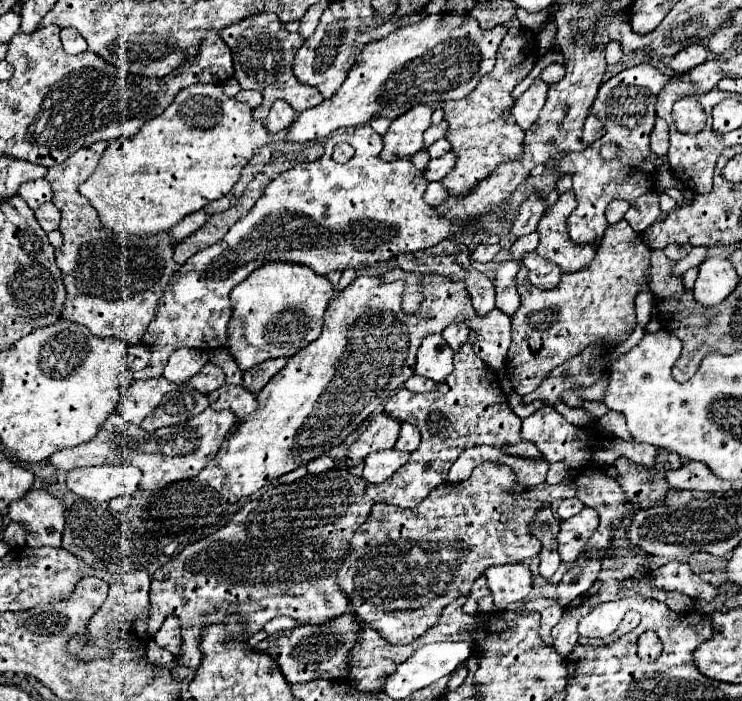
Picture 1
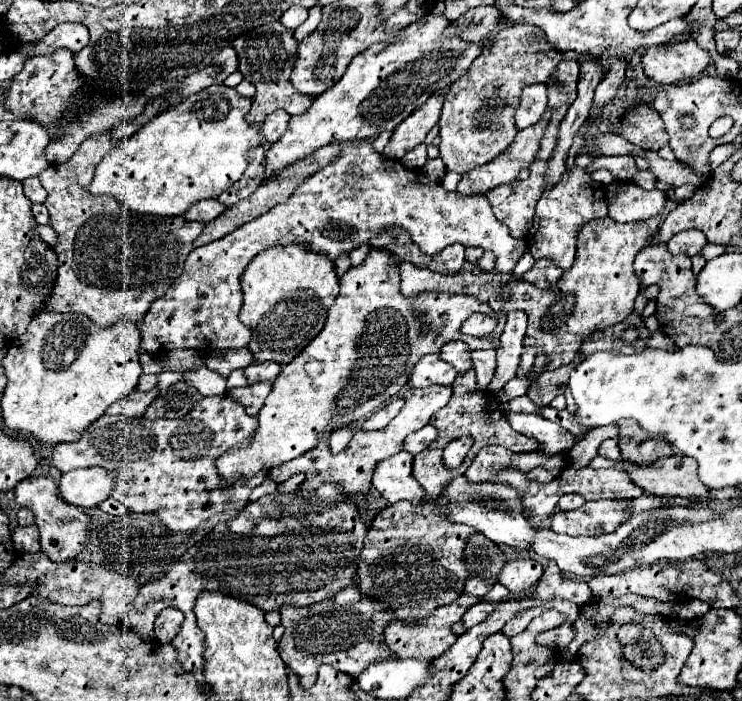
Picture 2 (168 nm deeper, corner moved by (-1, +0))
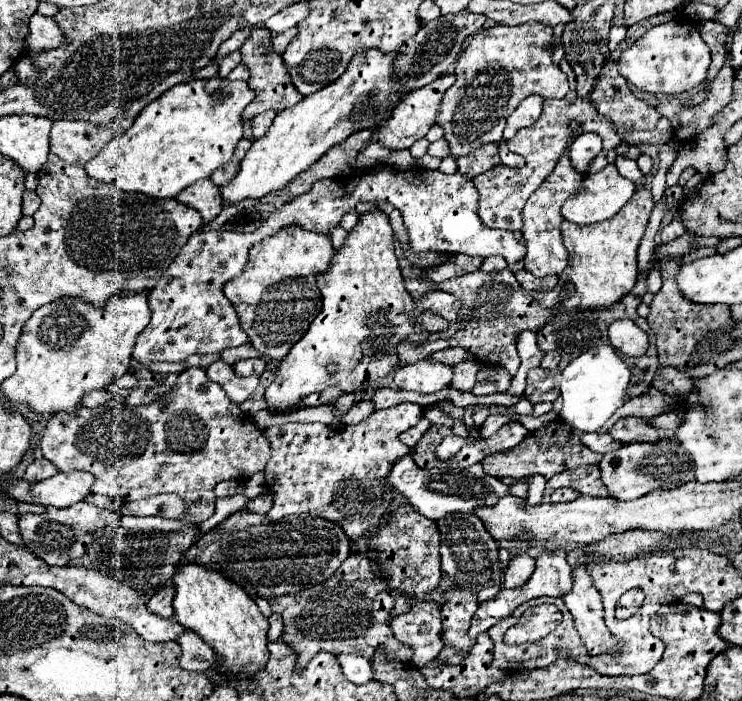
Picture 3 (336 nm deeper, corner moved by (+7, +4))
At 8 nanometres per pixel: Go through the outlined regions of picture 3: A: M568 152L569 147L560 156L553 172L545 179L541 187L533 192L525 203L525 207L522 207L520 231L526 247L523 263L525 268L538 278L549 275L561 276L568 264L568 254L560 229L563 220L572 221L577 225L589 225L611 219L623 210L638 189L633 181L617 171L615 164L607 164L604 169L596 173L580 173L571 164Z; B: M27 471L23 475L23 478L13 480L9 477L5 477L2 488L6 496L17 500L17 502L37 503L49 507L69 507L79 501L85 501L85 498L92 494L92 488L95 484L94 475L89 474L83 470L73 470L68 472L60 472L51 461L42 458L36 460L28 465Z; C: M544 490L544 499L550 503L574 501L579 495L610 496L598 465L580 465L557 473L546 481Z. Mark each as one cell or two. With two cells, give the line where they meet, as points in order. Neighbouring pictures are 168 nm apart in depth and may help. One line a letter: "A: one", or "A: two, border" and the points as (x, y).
A: two, border (586, 174), (578, 190), (562, 204), (560, 213), (564, 219)
B: two, border (60, 472), (33, 483), (26, 482), (21, 478)
C: two, border (580, 494), (573, 488), (564, 486), (556, 488), (545, 499)

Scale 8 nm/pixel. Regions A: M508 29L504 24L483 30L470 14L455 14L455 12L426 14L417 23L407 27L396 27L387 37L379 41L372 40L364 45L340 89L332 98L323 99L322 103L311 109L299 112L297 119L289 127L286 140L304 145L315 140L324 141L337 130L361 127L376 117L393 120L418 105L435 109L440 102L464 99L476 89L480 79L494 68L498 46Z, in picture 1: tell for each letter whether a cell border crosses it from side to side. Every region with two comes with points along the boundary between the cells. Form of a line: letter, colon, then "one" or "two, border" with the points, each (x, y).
A: one

